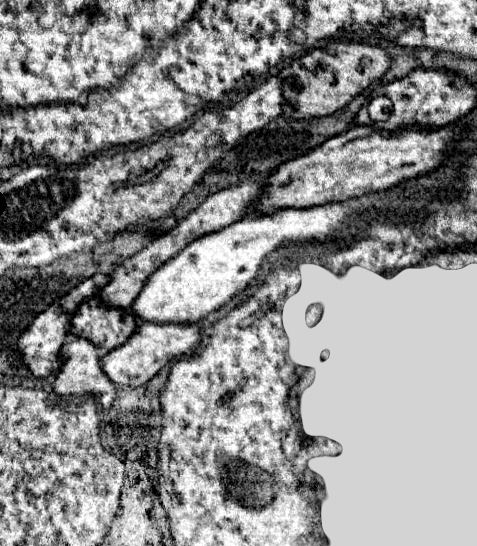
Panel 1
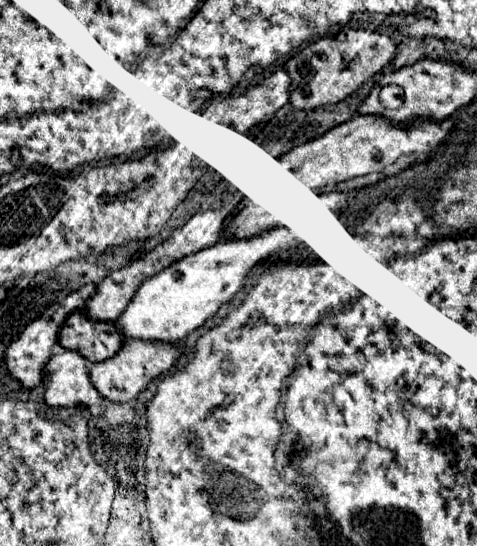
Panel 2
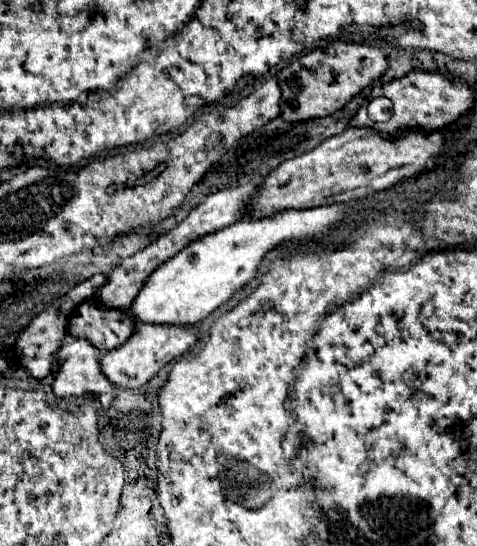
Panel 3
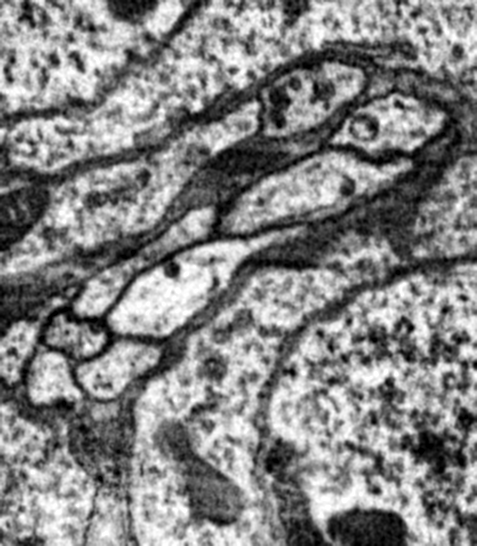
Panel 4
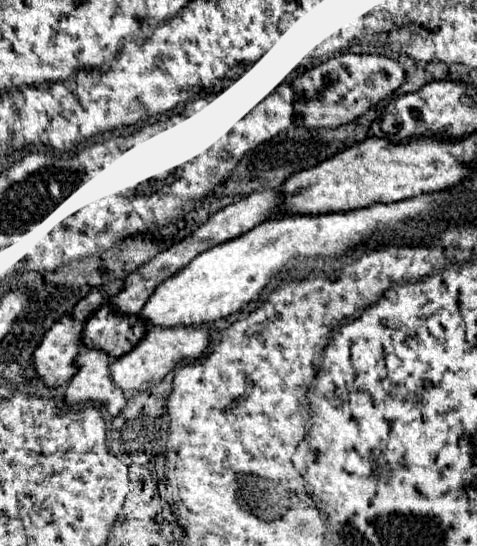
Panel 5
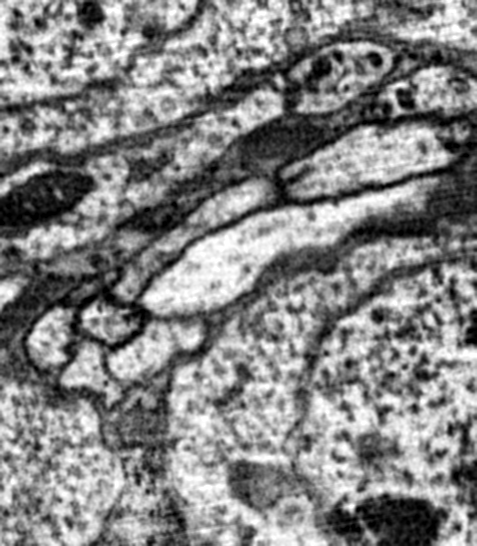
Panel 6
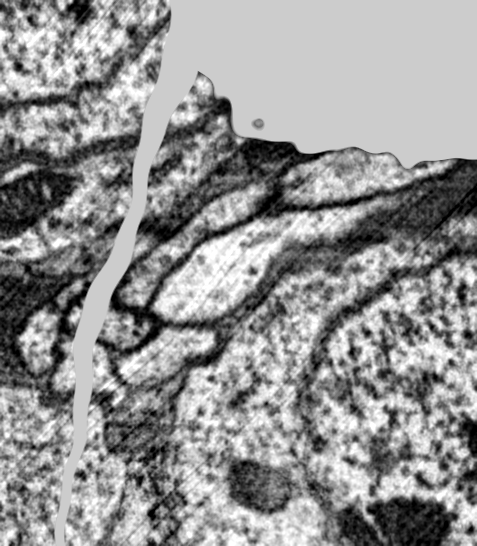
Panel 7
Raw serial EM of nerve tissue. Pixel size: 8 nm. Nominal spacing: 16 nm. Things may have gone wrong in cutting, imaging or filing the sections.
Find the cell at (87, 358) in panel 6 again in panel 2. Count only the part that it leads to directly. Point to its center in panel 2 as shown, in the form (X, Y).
(67, 382)

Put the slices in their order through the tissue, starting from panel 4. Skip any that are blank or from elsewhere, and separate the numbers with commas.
4, 2, 3, 1, 7, 5, 6

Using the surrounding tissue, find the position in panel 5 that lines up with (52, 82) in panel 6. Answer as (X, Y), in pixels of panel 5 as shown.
(39, 63)

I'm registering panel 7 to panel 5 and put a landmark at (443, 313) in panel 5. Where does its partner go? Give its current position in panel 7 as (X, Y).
(446, 307)

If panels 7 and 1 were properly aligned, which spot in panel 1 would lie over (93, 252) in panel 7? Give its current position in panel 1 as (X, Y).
(102, 254)

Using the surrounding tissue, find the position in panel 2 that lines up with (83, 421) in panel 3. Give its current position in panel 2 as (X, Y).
(75, 431)

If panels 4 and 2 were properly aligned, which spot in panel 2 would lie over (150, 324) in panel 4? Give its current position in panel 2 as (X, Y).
(160, 328)

